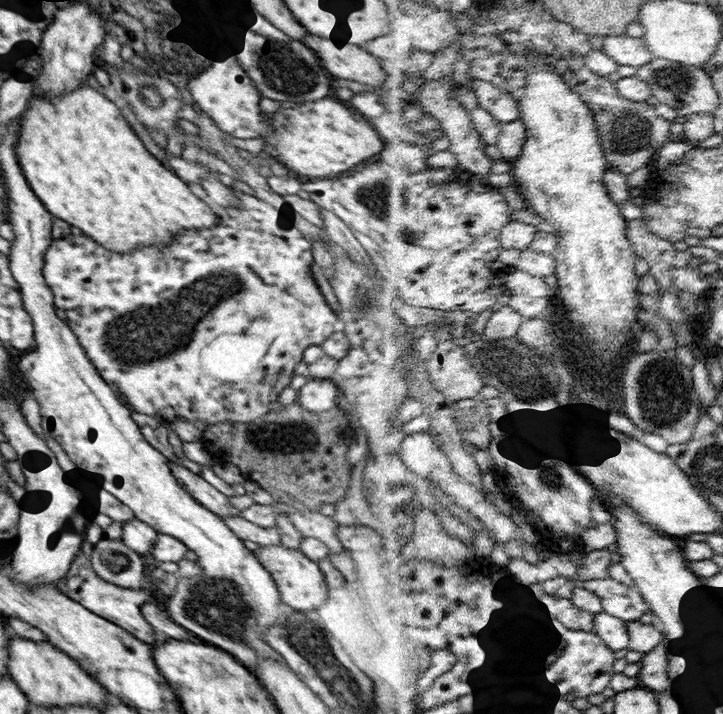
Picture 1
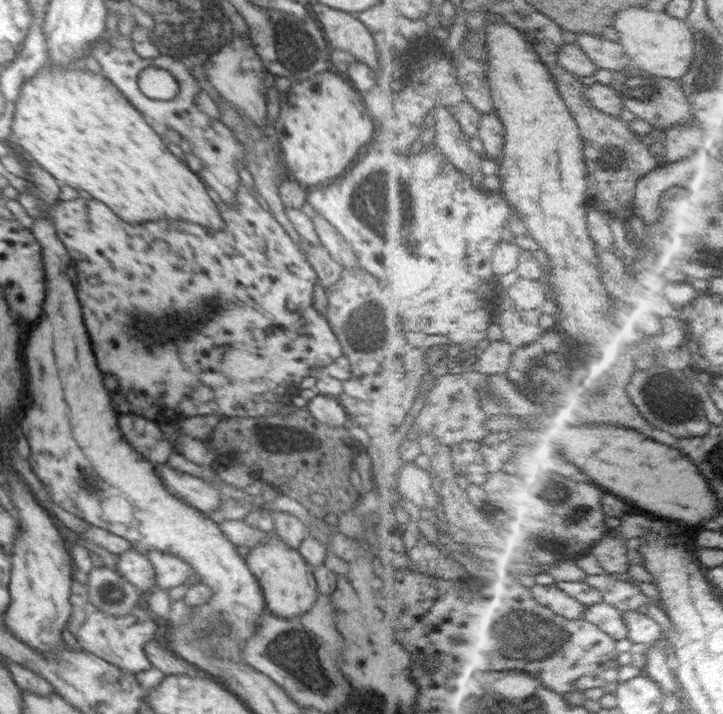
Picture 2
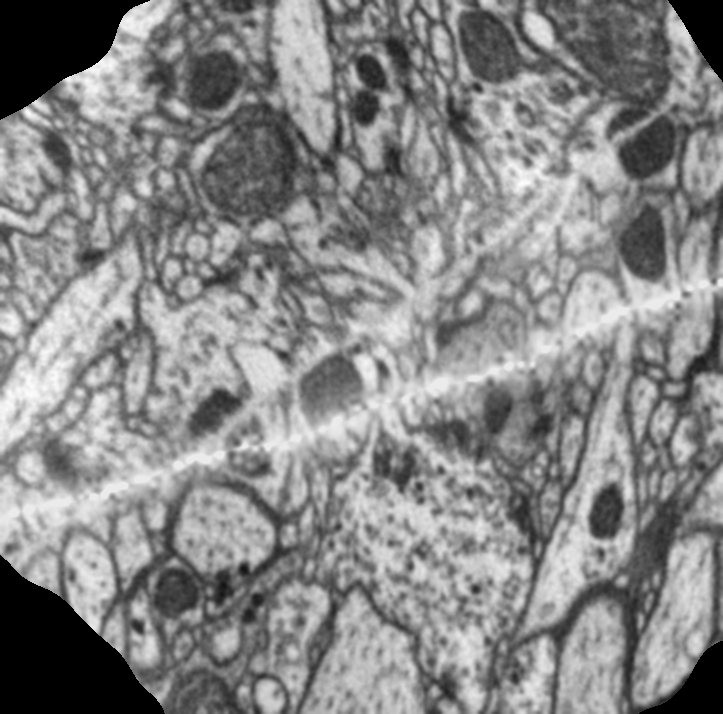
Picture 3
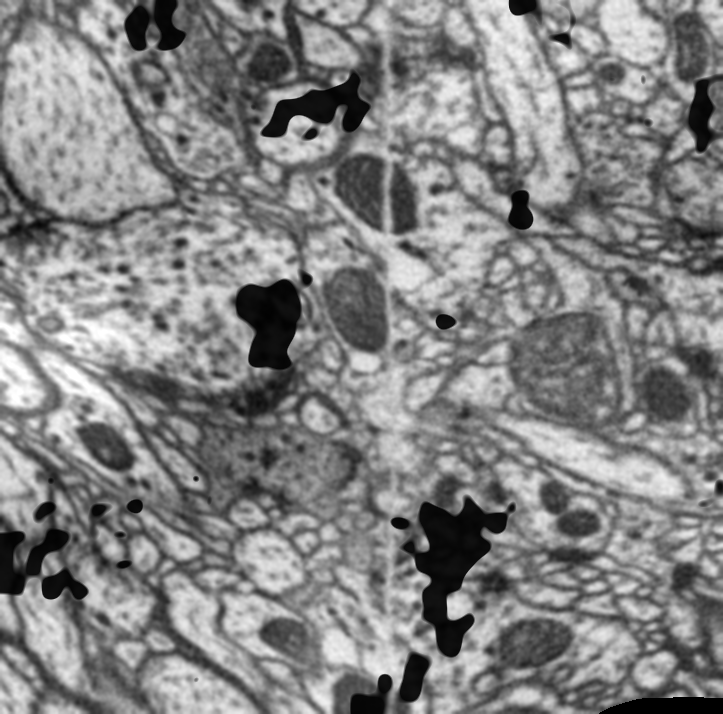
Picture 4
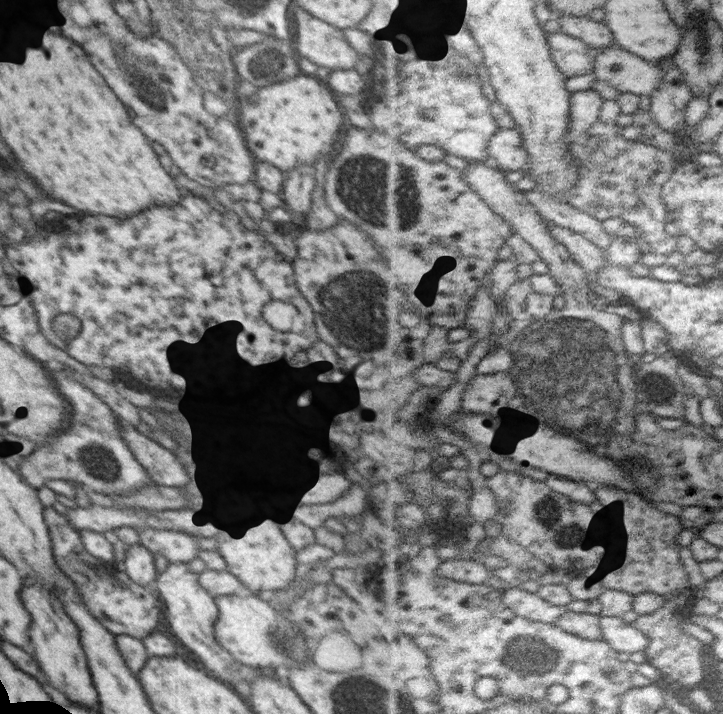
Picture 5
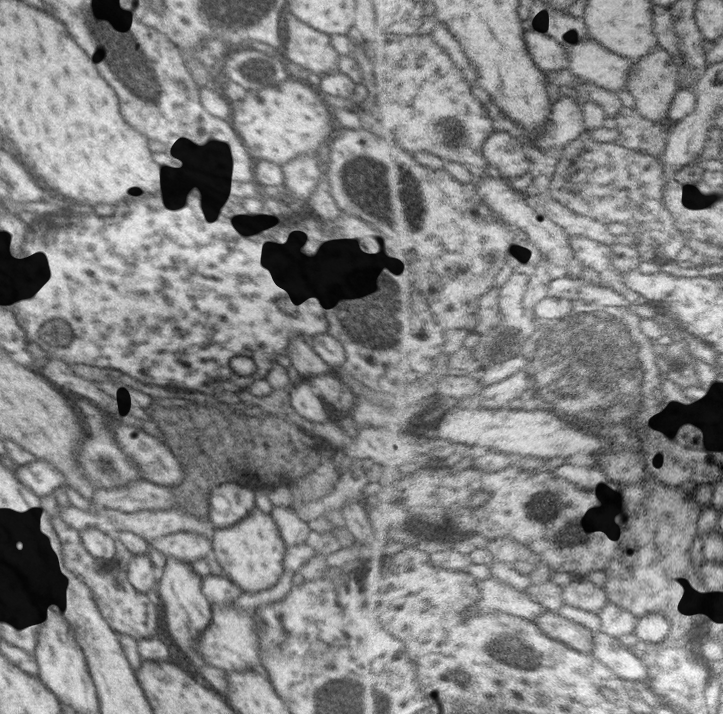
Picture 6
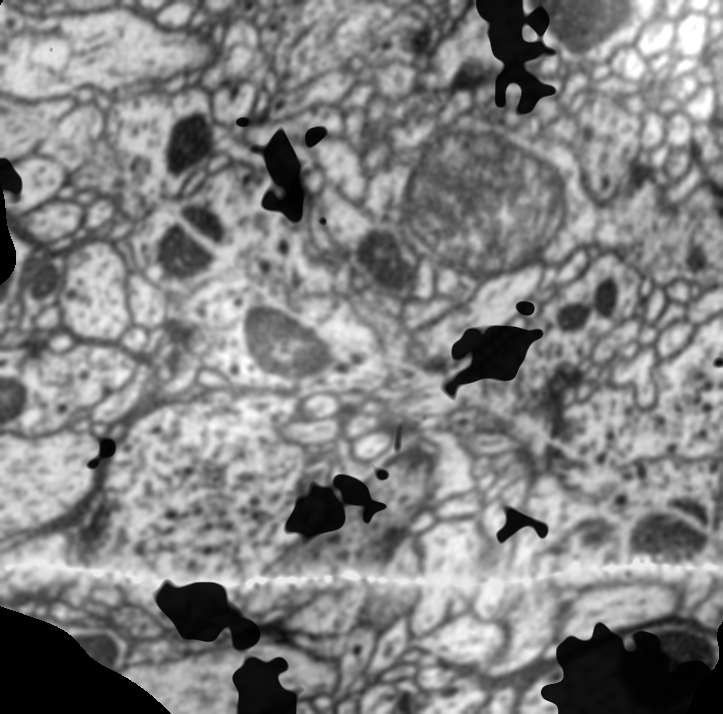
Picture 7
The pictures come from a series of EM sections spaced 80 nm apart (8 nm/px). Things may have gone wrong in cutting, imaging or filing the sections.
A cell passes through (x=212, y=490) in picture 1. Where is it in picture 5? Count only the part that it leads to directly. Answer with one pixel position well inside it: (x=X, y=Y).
(x=165, y=469)

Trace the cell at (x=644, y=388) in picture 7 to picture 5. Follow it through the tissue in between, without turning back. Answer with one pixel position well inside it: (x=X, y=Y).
(x=531, y=606)

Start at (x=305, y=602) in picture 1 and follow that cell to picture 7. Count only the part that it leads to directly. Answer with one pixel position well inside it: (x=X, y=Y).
(x=453, y=555)

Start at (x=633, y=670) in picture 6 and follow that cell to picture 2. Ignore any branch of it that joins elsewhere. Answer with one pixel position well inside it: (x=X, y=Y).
(x=645, y=629)

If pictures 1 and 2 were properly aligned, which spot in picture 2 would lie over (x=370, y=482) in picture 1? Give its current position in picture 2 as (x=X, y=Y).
(x=373, y=502)

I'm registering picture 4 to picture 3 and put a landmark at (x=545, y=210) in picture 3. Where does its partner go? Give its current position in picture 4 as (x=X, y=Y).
(x=378, y=595)

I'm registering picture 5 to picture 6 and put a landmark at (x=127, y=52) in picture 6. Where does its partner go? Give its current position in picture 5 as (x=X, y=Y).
(x=134, y=63)

